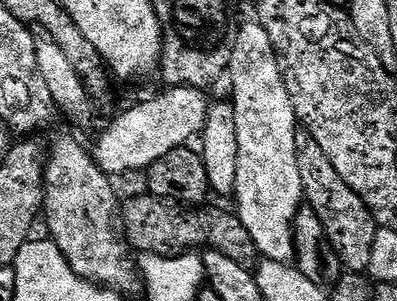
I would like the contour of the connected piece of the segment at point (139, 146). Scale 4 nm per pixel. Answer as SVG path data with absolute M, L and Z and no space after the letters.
M169 87L161 96L144 100L128 108L104 133L94 147L96 164L109 177L117 178L123 172L143 173L158 158L170 154L170 150L183 148L195 141L206 126L210 100L199 88Z

